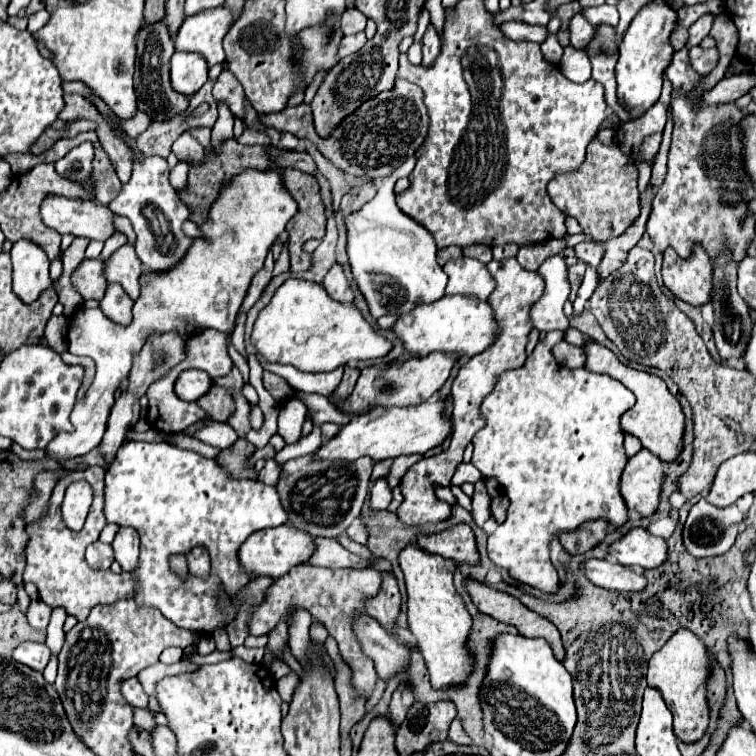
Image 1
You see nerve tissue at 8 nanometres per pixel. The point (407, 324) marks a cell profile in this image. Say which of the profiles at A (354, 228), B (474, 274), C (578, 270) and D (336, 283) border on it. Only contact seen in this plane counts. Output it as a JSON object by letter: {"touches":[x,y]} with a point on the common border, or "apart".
{"A":{"touches":[420,304]},"B":{"touches":[465,296]},"C":"apart","D":"apart"}

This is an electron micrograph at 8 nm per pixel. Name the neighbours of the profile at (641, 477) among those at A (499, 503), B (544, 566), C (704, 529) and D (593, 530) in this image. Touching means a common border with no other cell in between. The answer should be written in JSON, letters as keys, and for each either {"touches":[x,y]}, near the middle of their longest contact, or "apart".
{"A":"apart","B":{"touches":[619,487]},"C":"apart","D":"apart"}

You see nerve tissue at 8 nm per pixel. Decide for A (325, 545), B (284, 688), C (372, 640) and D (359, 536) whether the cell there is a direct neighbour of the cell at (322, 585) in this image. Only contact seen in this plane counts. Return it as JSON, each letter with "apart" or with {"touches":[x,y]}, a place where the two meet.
{"A":{"touches":[335,568]},"B":"apart","C":{"touches":[359,643]},"D":"apart"}

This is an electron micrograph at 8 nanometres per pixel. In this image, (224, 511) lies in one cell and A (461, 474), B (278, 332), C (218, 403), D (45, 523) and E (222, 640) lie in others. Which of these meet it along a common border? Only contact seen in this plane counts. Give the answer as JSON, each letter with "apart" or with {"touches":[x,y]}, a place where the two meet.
{"A":"apart","B":"apart","C":"apart","D":{"touches":[103,495]},"E":{"touches":[217,628]}}

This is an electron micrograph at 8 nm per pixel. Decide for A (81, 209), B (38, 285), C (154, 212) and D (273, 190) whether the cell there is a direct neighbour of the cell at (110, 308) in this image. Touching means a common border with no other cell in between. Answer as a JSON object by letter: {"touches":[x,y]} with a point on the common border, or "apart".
{"A":"apart","B":"apart","C":"apart","D":{"touches":[116,321]}}

